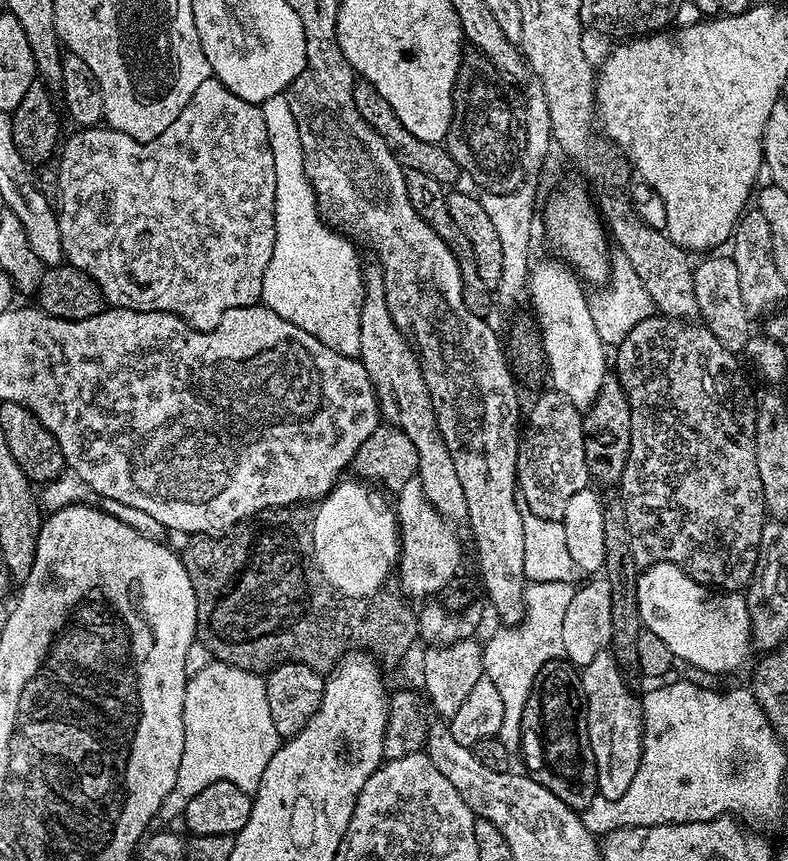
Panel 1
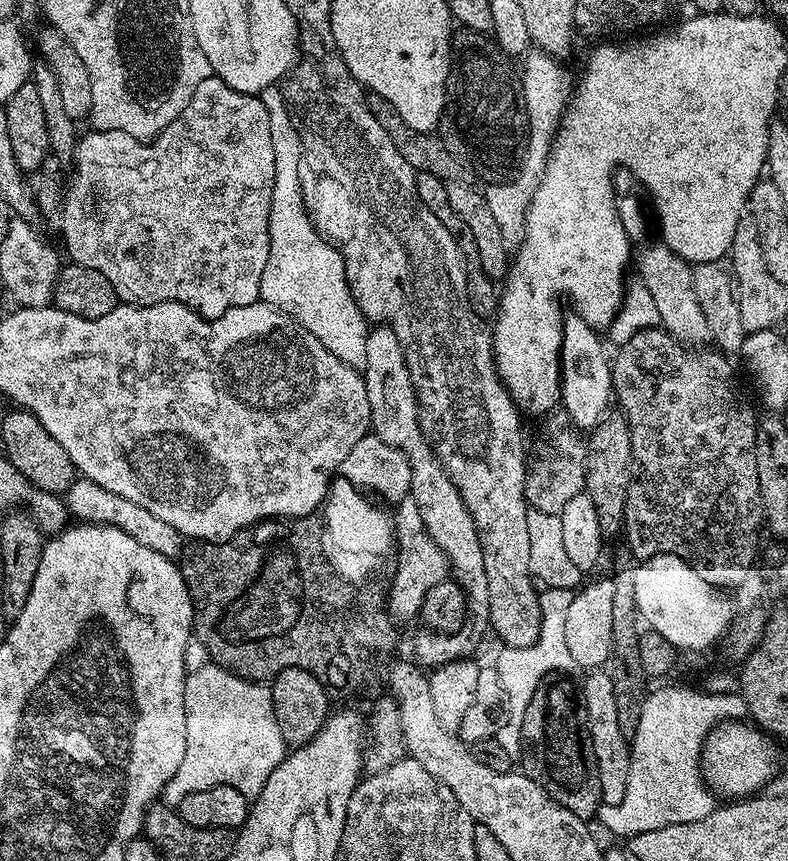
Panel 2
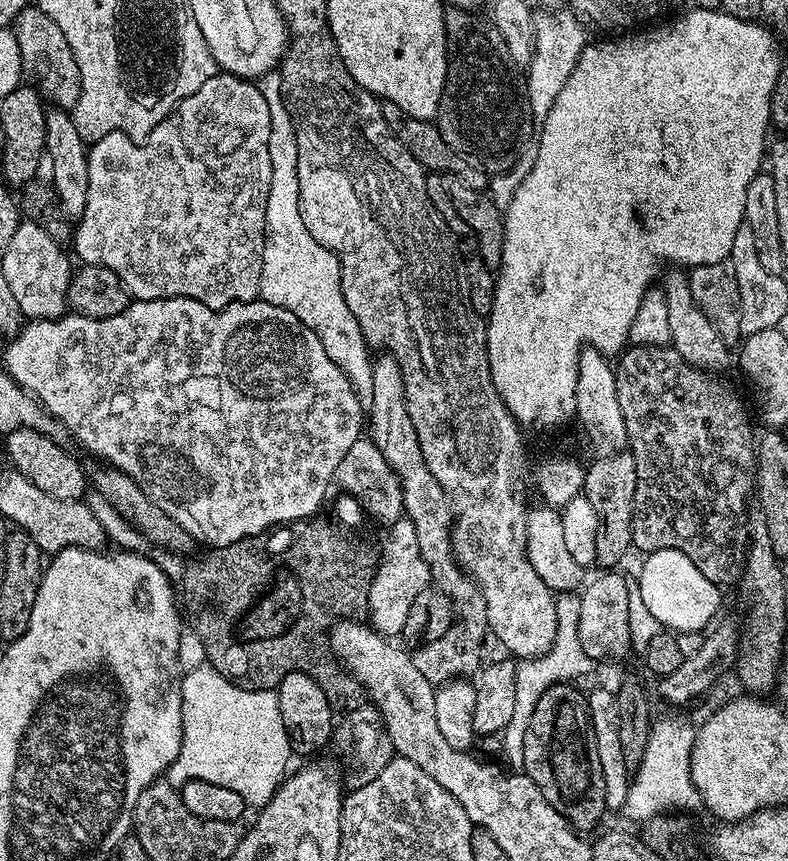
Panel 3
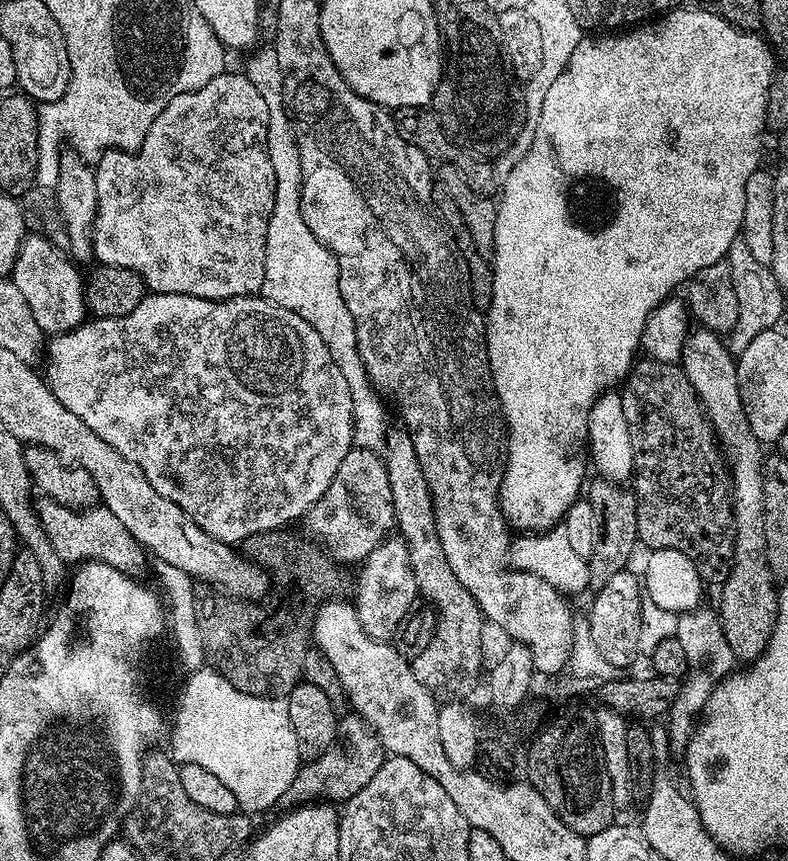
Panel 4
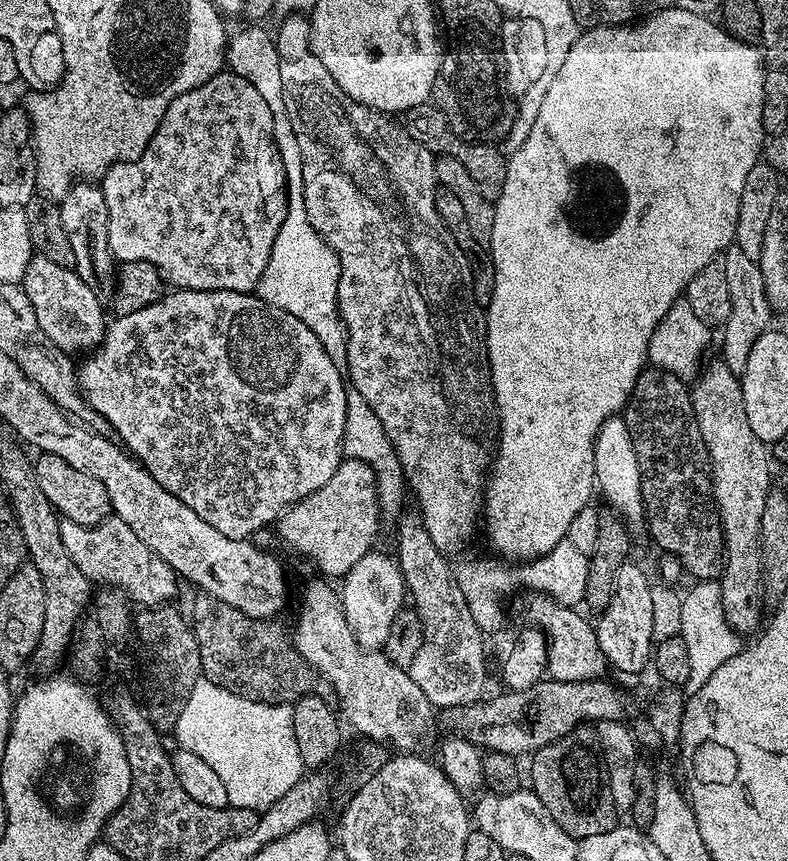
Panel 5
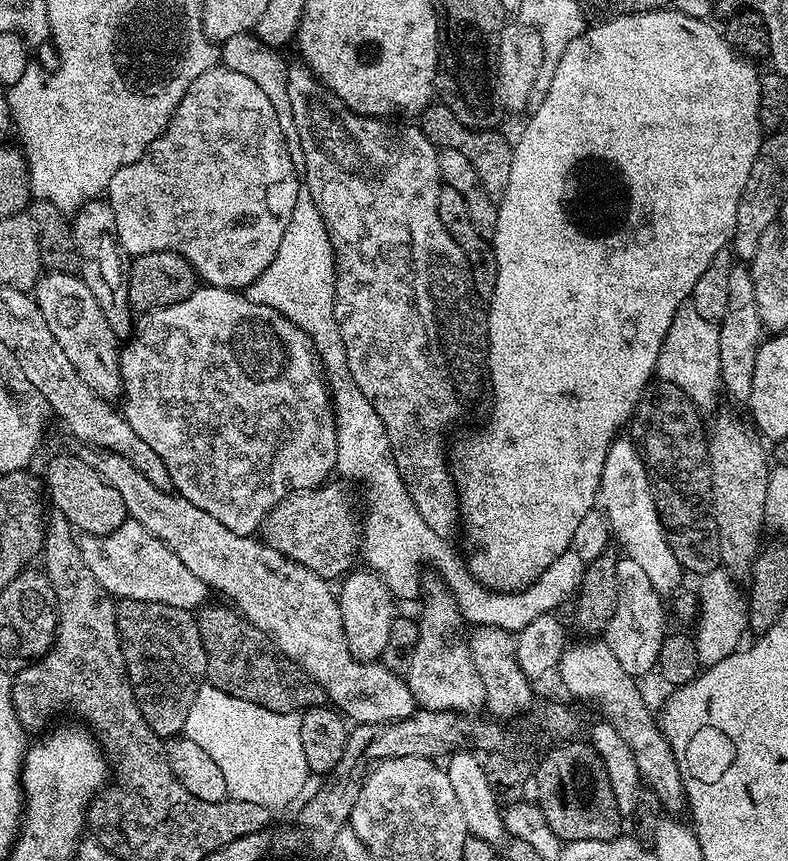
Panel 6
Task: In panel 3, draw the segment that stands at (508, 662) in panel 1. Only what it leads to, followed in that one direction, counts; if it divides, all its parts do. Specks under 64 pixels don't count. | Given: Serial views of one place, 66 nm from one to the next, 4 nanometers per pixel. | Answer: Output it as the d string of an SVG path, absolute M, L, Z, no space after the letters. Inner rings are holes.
M565 592L556 596L555 610L558 615L558 630L555 634L555 642L552 649L544 656L529 657L519 661L515 674L515 700L513 717L502 733L505 761L513 767L513 771L523 771L525 762L525 736L530 724L530 717L534 714L534 708L542 694L550 686L559 683L574 682L584 677L594 668L594 662L581 650L581 642L578 639L578 619L581 610L579 593Z

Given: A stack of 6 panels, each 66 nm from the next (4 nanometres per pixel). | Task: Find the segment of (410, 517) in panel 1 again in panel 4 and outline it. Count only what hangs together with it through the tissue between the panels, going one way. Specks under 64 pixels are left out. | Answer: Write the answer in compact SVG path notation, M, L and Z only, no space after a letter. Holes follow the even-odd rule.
M389 538L374 549L359 565L354 576L354 603L358 622L370 638L391 641L398 624L406 612L417 603L418 593L414 570L410 566L410 554L406 542L399 538Z

